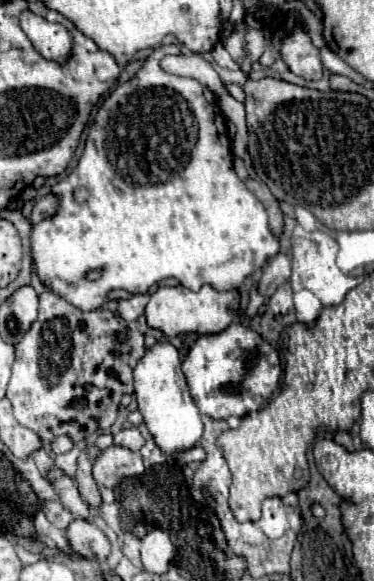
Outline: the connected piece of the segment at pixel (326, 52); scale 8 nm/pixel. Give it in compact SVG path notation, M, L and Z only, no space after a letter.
M322 47L322 49L320 49L320 57L322 57L324 67L326 67L330 73L338 73L338 75L350 77L350 65L344 63L344 61L342 61L336 53L332 53L328 47Z

